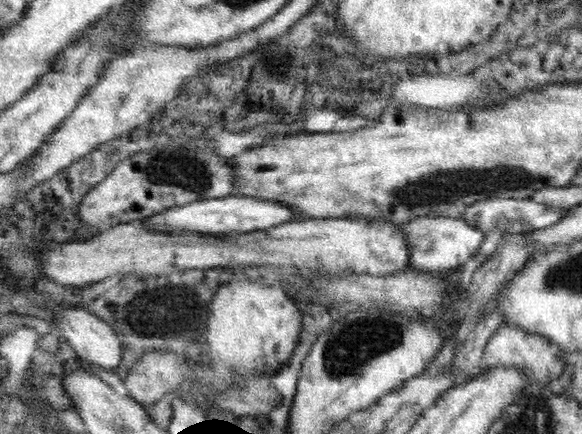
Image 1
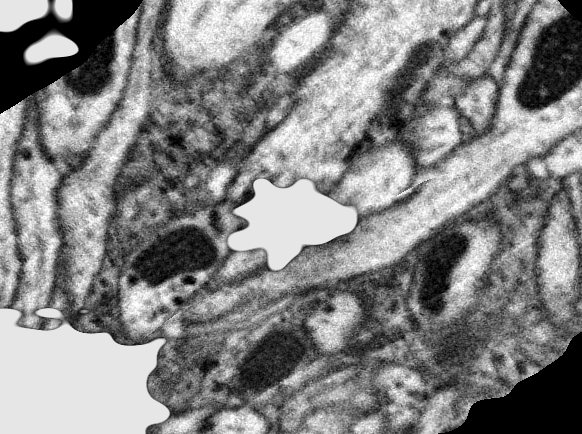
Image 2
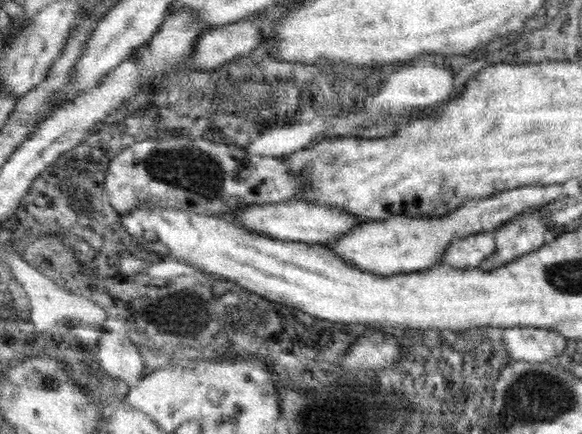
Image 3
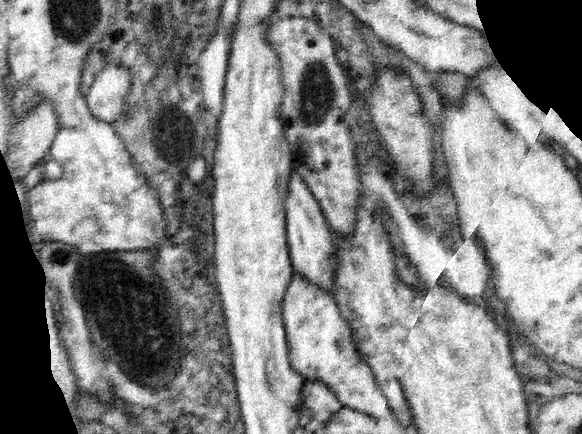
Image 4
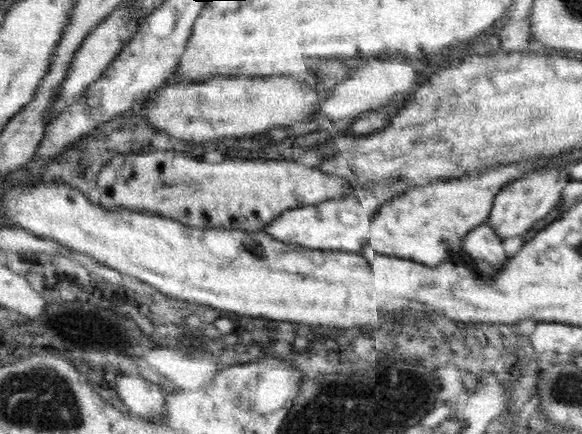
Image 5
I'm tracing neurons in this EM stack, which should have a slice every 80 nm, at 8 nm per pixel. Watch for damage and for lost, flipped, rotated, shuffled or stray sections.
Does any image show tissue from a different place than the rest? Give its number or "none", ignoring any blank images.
none

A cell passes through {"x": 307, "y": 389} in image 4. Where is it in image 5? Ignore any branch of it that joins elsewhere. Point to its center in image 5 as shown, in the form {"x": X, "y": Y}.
{"x": 484, "y": 243}

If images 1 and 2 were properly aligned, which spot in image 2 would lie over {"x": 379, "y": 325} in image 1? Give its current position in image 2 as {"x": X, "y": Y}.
{"x": 445, "y": 240}

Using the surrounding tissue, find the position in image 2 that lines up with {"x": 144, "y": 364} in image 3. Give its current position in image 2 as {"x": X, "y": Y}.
{"x": 282, "y": 415}

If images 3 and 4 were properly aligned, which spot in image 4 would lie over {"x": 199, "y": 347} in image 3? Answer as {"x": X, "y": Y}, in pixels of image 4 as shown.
{"x": 145, "y": 160}

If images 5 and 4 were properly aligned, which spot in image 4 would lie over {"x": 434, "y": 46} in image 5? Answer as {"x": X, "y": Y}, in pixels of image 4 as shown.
{"x": 503, "y": 305}

